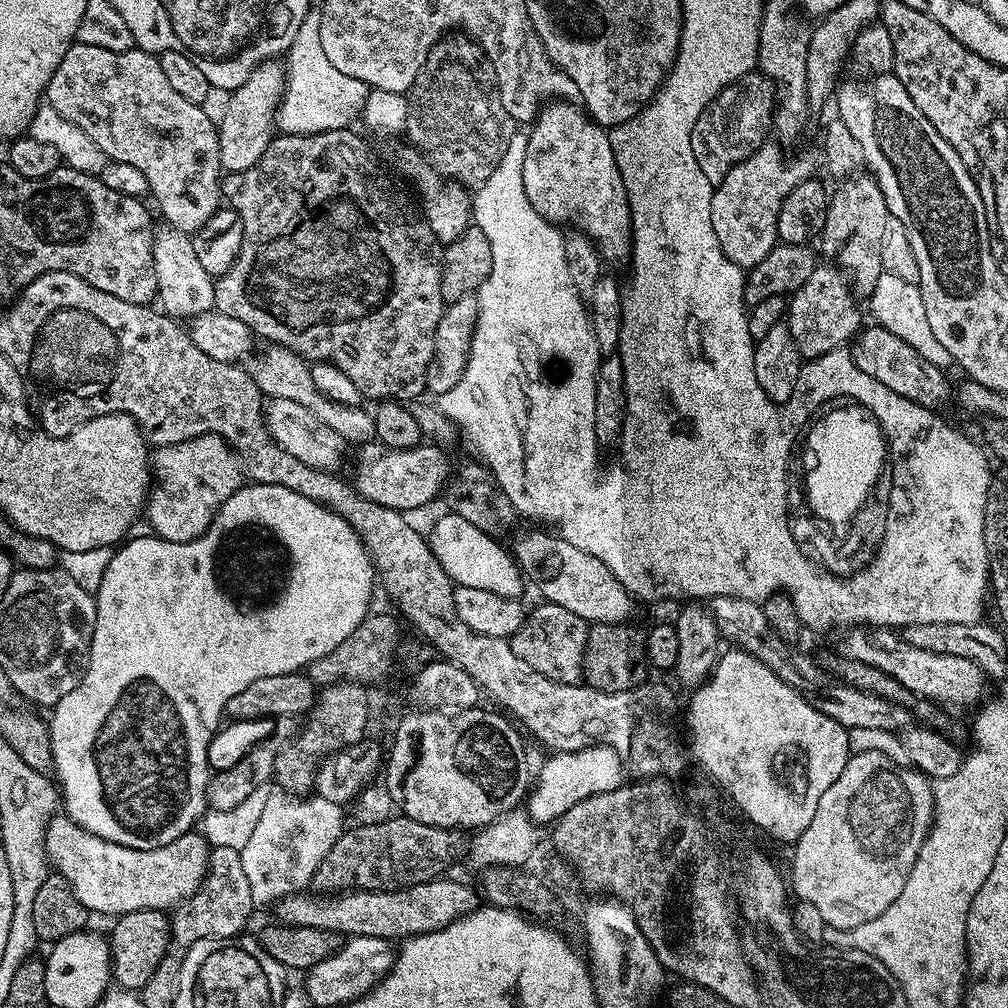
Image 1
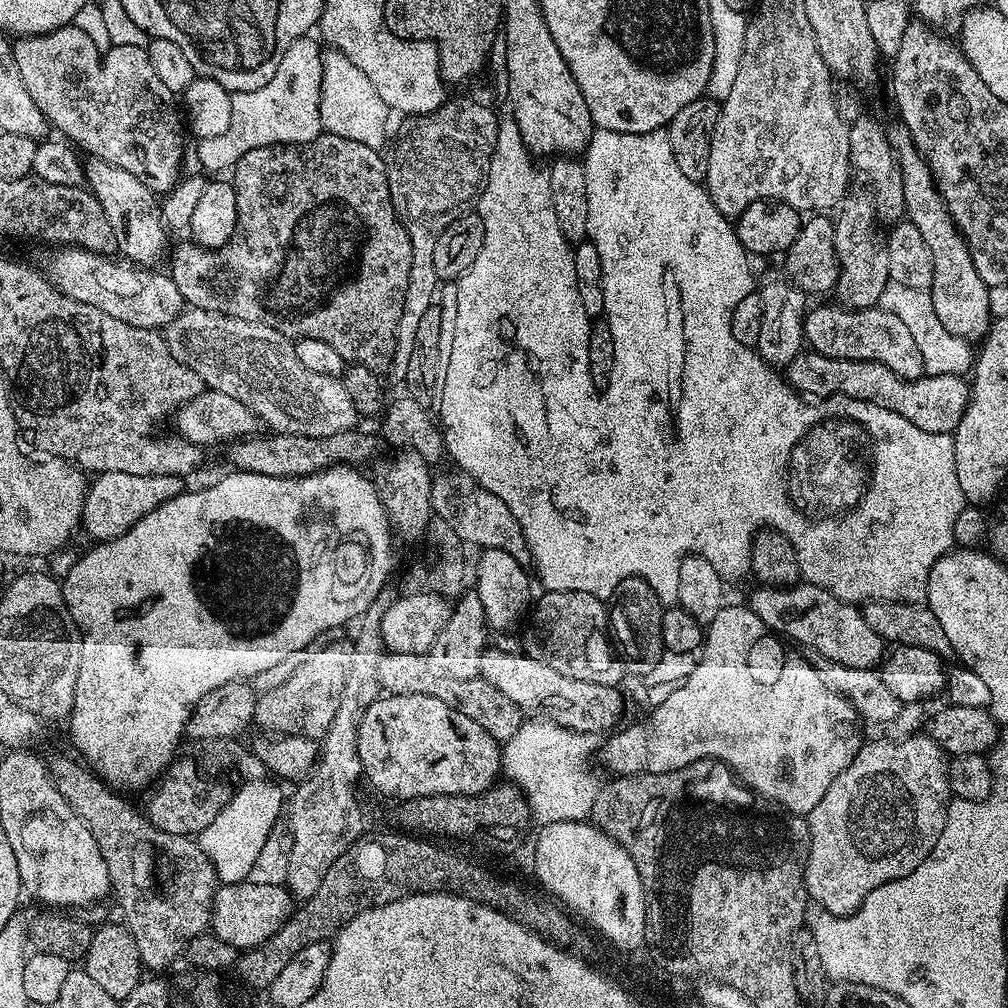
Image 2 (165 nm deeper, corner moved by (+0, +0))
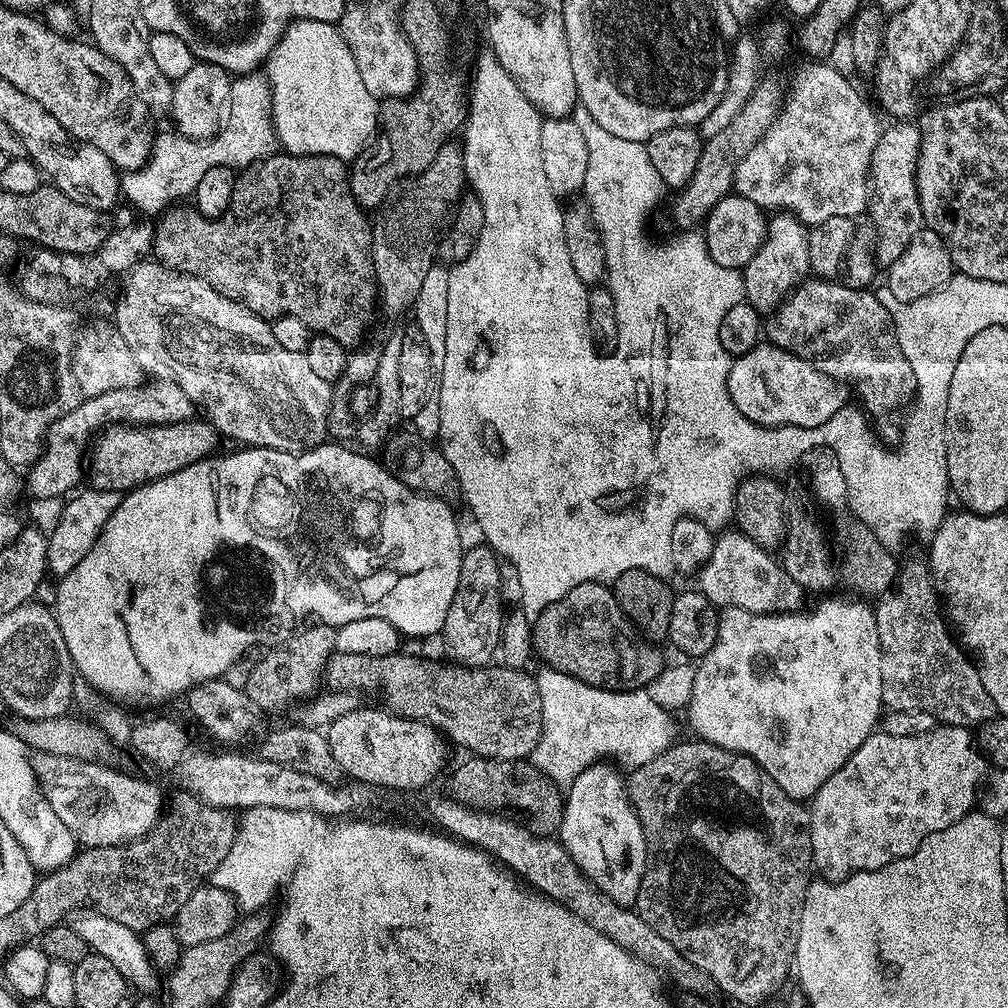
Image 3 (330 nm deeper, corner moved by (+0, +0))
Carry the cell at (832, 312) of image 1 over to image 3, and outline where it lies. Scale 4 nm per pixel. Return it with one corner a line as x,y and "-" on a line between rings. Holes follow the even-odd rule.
900,118
892,125
885,127
878,138
878,146
874,146
872,161
868,167
870,181
870,195
868,198
867,215
876,229
876,247
874,259
877,265
893,264
902,254
902,250
911,242
918,231
918,226
924,224
922,206
918,202
918,186
916,185
916,163
920,153
920,126
908,118

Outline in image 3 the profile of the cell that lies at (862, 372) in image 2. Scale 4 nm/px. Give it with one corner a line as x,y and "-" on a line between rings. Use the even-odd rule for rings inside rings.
761,342
746,354
735,357
728,375
729,401
734,406
738,406
739,412
746,418
750,418
750,422
767,428
777,428
778,426
817,428
825,424
827,420
832,420
834,414
845,407
843,404
847,402
848,396
850,400
849,389
841,381
830,378
808,360
802,359
801,356
782,350
777,344
767,342

